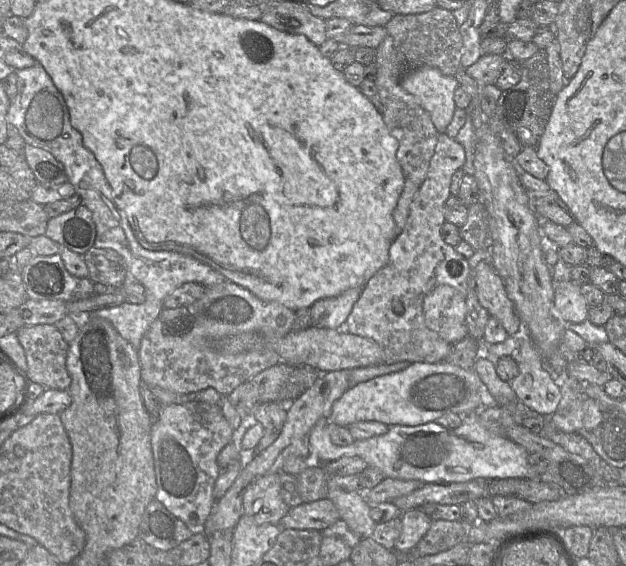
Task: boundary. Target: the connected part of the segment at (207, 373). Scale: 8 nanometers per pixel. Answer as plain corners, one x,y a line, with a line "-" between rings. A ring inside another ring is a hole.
228,279
206,287
205,293
197,301
175,308
163,308
141,340
138,350
141,365
141,379
150,387
158,386
164,390
188,394
207,388
214,388
221,395
231,394
240,384
250,381
263,370
281,361
280,356
271,349
247,351
238,354
220,354
211,349
211,342
225,336
257,331
264,336
283,337
292,330
295,311
275,302
262,300
245,287

